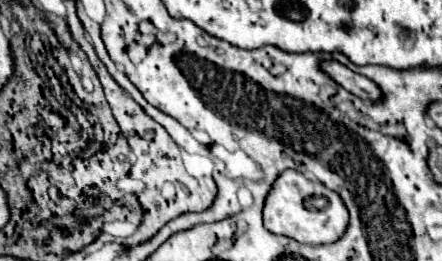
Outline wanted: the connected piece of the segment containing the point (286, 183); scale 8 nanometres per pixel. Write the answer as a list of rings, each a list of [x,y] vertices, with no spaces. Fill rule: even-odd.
[[[286,169],[272,183],[264,201],[264,227],[276,235],[286,235],[306,245],[338,241],[348,227],[348,211],[338,193],[318,181],[306,179],[300,171]]]

